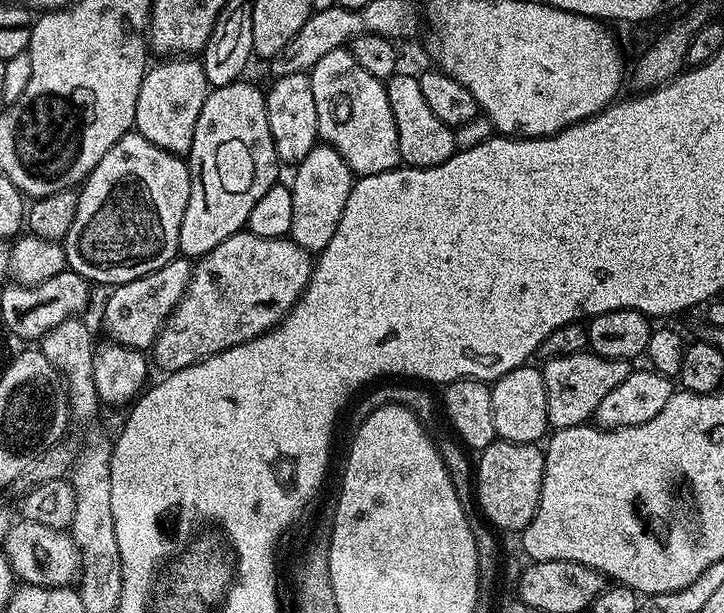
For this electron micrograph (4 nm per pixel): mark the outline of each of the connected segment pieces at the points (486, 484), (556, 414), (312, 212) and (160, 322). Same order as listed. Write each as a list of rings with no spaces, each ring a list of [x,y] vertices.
[[[497,438],[479,456],[480,464],[478,460],[474,472],[474,496],[478,504],[480,500],[479,511],[493,529],[504,534],[523,533],[538,510],[538,498],[542,494],[543,451],[536,444],[519,444]]]
[[[590,350],[559,356],[547,361],[542,368],[546,386],[546,410],[548,422],[553,429],[573,428],[579,424],[588,424],[593,419],[606,394],[621,384],[630,371],[627,360],[611,360],[596,356]]]
[[[323,142],[317,143],[316,147],[310,150],[310,154],[306,154],[306,158],[302,158],[302,162],[295,165],[294,172],[296,172],[296,177],[290,180],[294,198],[294,219],[290,222],[288,236],[295,244],[302,246],[302,250],[318,254],[330,244],[330,238],[334,238],[334,230],[338,230],[342,210],[346,210],[346,198],[350,198],[354,173],[350,170],[350,166],[346,166],[342,154],[338,154],[338,150],[334,150]]]
[[[177,258],[142,278],[115,285],[109,291],[112,293],[104,304],[104,328],[108,331],[107,339],[124,344],[127,348],[151,349],[156,335],[164,329],[168,315],[180,305],[180,300],[188,291],[193,267],[191,259]]]

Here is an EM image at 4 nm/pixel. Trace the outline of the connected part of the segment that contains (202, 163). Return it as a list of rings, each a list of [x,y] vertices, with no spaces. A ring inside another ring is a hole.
[[[241,78],[234,81],[230,86],[212,88],[206,102],[202,102],[202,114],[198,114],[198,122],[194,126],[194,138],[186,157],[188,173],[191,174],[192,181],[190,182],[190,202],[186,202],[186,214],[182,214],[182,226],[180,227],[179,251],[185,257],[199,258],[205,256],[207,252],[214,250],[214,246],[218,246],[218,242],[226,242],[226,238],[230,238],[236,232],[241,231],[247,225],[250,210],[254,210],[258,198],[262,198],[262,194],[266,194],[266,190],[270,190],[270,186],[274,186],[278,182],[278,176],[276,176],[278,161],[274,150],[274,138],[270,138],[270,122],[266,114],[266,96],[263,91],[259,92],[254,85],[247,84],[246,81],[247,79]]]

